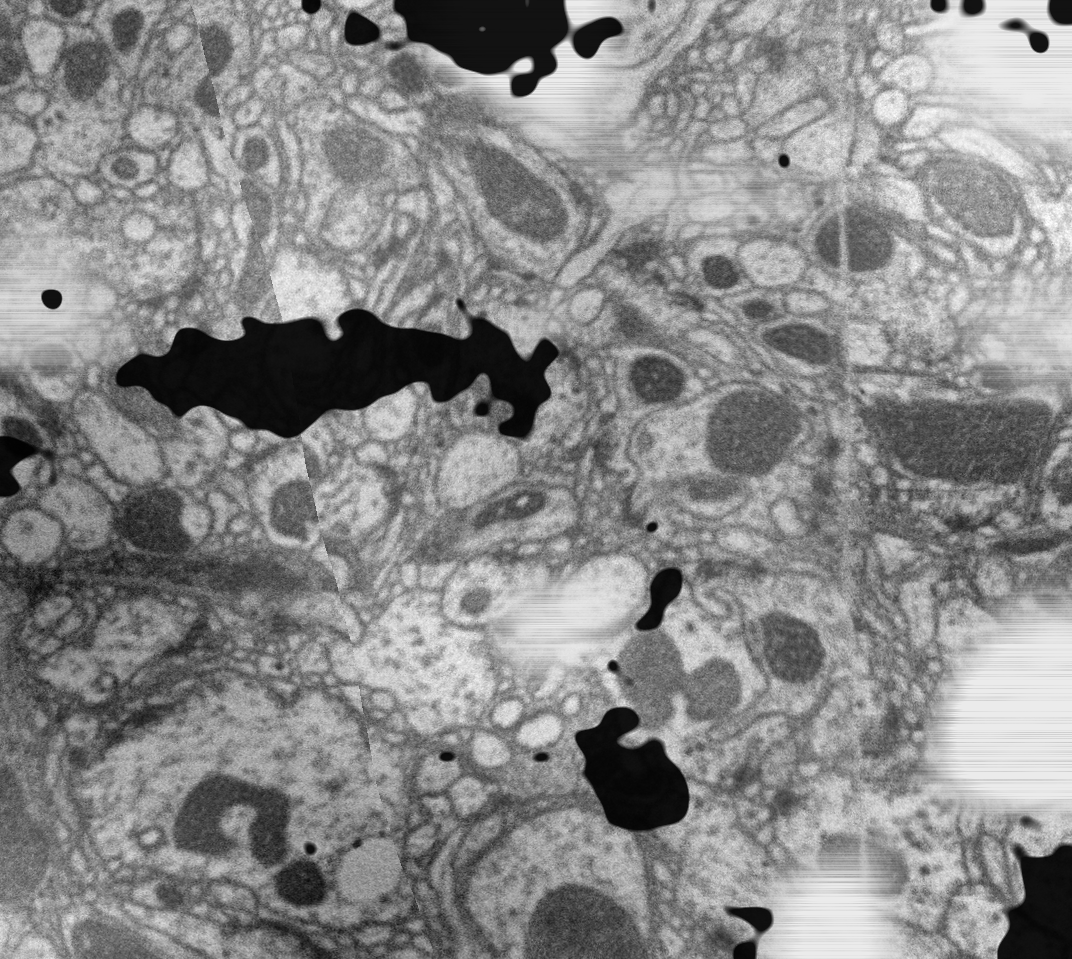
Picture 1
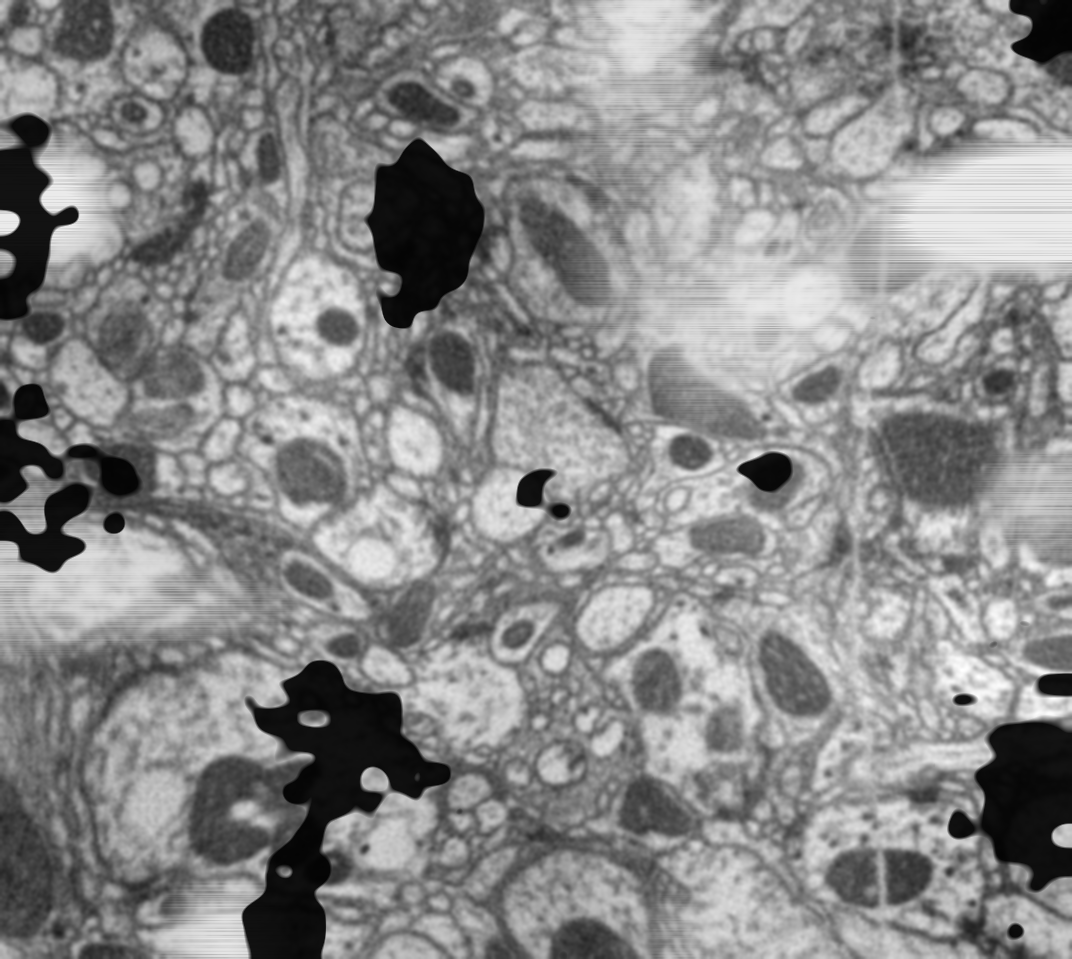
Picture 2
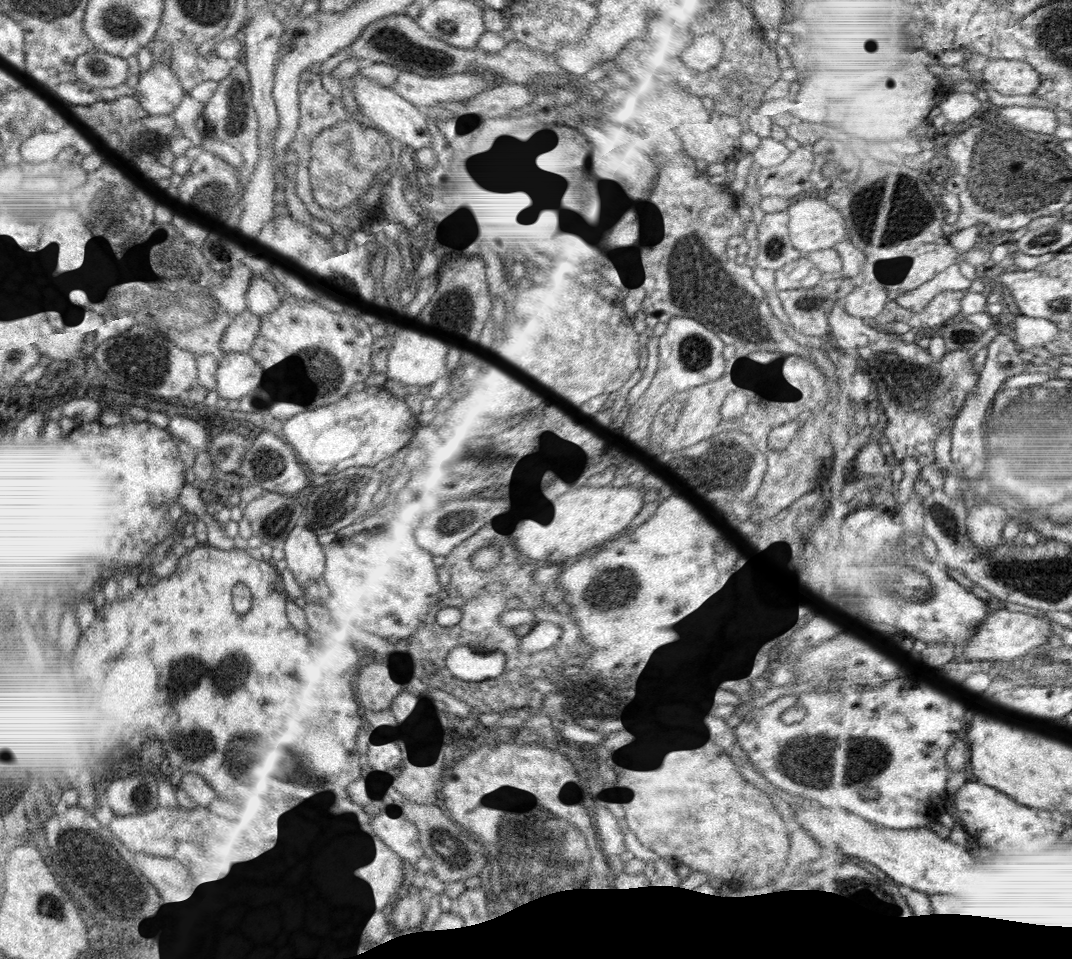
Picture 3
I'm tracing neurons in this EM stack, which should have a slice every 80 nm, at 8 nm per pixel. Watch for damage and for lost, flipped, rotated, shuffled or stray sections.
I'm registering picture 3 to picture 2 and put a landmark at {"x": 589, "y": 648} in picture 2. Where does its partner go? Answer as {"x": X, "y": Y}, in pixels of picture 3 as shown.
{"x": 535, "y": 555}

